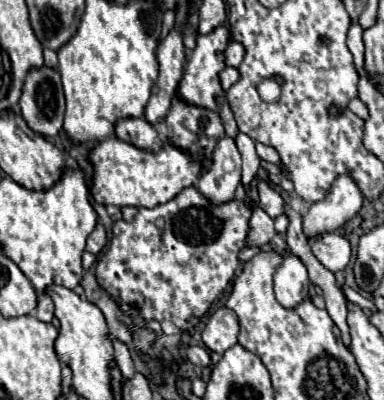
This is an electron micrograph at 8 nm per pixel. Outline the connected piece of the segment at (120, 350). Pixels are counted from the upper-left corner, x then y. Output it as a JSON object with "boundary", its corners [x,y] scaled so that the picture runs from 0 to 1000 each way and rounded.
{"boundary":[[[281,840],[281,850],[286,850],[292,865],[297,865],[297,890],[302,890],[307,920],[318,925],[318,945],[344,945],[344,935],[349,935],[349,910],[344,910],[344,895],[339,895],[339,880],[333,880],[328,860],[313,855],[313,850],[302,850],[297,840]]]}

